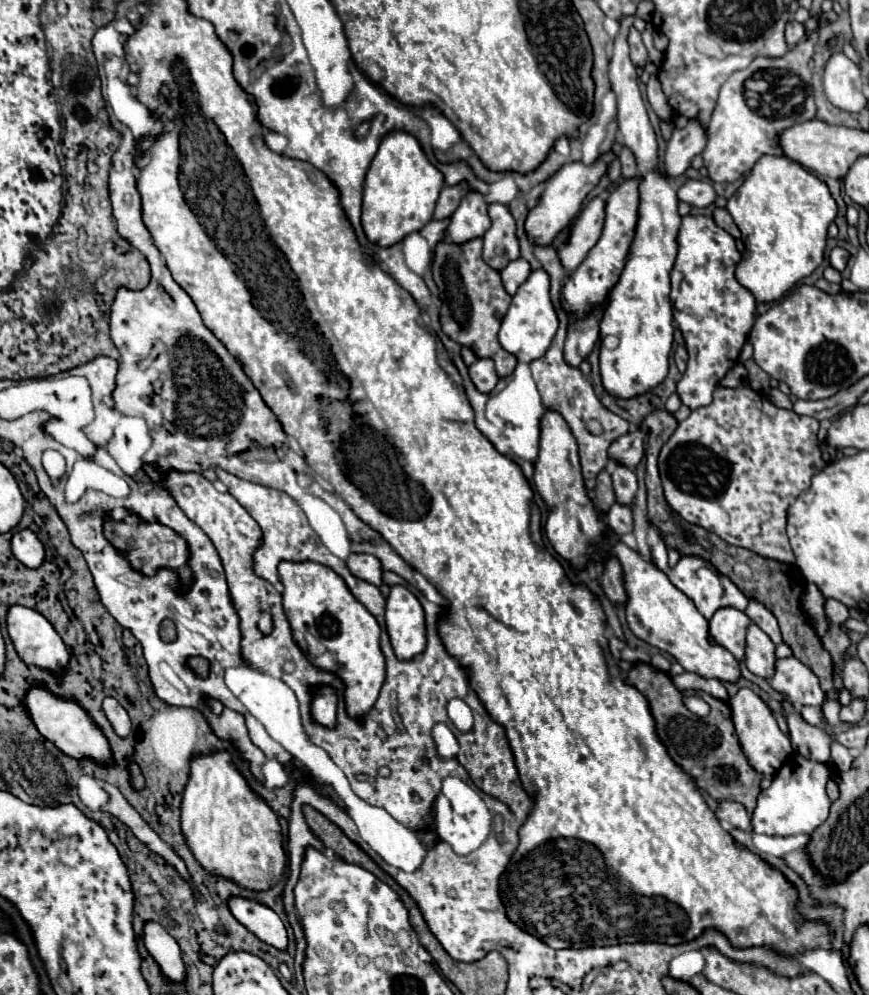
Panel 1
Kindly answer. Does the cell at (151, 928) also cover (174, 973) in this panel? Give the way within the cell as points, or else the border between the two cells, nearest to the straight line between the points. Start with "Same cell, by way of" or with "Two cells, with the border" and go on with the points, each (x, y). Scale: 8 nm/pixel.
Same cell, by way of (165, 951)

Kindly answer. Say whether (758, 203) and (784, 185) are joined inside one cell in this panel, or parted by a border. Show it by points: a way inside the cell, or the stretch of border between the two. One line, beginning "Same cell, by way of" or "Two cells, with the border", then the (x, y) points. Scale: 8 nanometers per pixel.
Same cell, by way of (765, 185)

